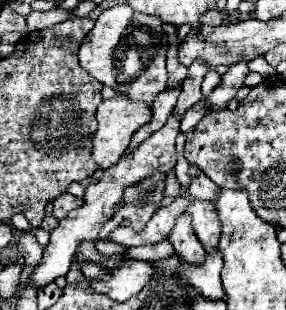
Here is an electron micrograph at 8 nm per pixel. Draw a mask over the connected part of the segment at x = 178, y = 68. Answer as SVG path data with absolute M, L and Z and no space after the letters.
M164 24L164 32L170 36L170 50L168 50L168 86L180 86L186 78L186 68L182 64L178 64L176 60L176 48L178 48L178 42L176 42L176 28L170 26L170 24Z

